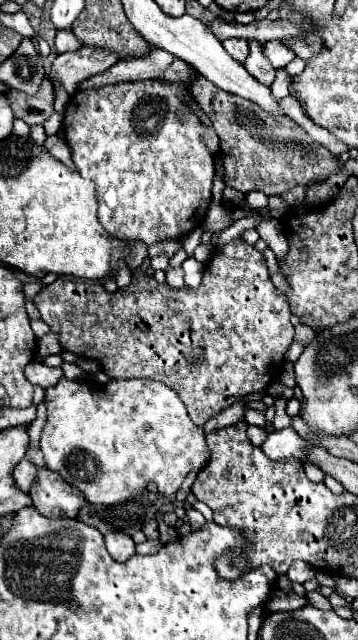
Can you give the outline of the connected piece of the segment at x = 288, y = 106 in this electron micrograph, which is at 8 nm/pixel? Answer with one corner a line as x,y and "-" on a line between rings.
281,98
279,100
279,106
283,108
283,112
293,118
297,124
315,124
311,118
307,118
303,112
301,112
301,106
295,98

